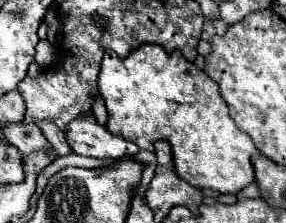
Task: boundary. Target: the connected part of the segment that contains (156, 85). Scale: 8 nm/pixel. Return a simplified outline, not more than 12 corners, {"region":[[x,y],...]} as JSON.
{"region":[[159,44],[105,52],[107,130],[167,140],[179,178],[239,192],[259,150],[219,86]]}

